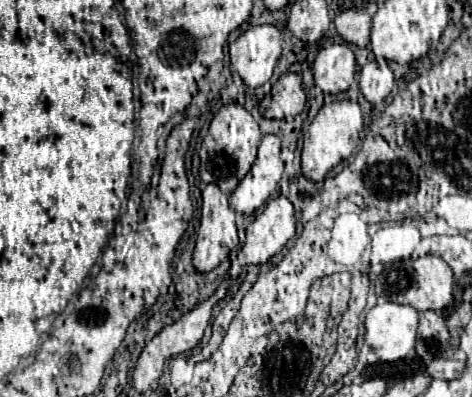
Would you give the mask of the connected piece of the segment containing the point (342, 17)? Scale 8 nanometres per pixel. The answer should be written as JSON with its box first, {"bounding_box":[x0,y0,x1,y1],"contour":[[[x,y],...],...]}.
{"bounding_box":[333,2,377,48],"contour":[[[373,2],[359,6],[359,8],[349,8],[345,12],[339,12],[333,20],[339,36],[345,42],[355,44],[357,48],[367,48],[369,32],[371,32],[371,18],[375,12],[377,12],[377,4]]]}

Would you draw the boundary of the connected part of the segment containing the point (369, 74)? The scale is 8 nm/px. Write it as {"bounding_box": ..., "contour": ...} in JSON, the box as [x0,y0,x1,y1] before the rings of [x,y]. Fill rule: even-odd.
{"bounding_box":[359,62,393,104],"contour":[[[369,62],[361,68],[361,76],[359,76],[359,88],[365,96],[365,100],[369,100],[371,104],[383,102],[391,88],[393,88],[393,72],[387,66],[379,66],[377,62]]]}

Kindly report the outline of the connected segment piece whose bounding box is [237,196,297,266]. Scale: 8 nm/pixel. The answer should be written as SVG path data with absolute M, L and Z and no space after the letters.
M273 198L249 224L245 246L238 252L241 266L265 264L295 236L295 210L285 198Z

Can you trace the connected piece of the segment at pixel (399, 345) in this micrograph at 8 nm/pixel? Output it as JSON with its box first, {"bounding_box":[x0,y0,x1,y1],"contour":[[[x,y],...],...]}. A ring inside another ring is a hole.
{"bounding_box":[365,302,417,362],"contour":[[[379,302],[365,316],[365,342],[381,362],[407,358],[415,348],[417,310],[393,302]]]}

